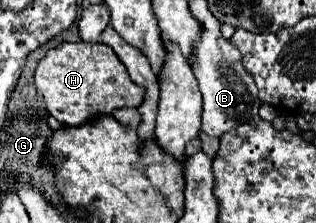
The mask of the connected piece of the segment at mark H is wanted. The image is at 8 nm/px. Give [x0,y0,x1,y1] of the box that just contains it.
[35,42,143,126]

